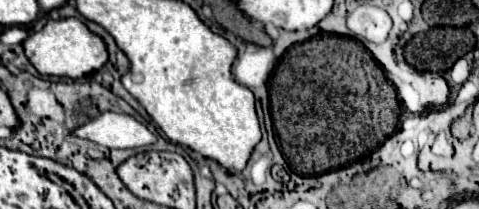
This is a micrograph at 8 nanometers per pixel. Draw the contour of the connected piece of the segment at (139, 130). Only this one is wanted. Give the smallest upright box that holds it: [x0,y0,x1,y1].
[74,112,156,148]

